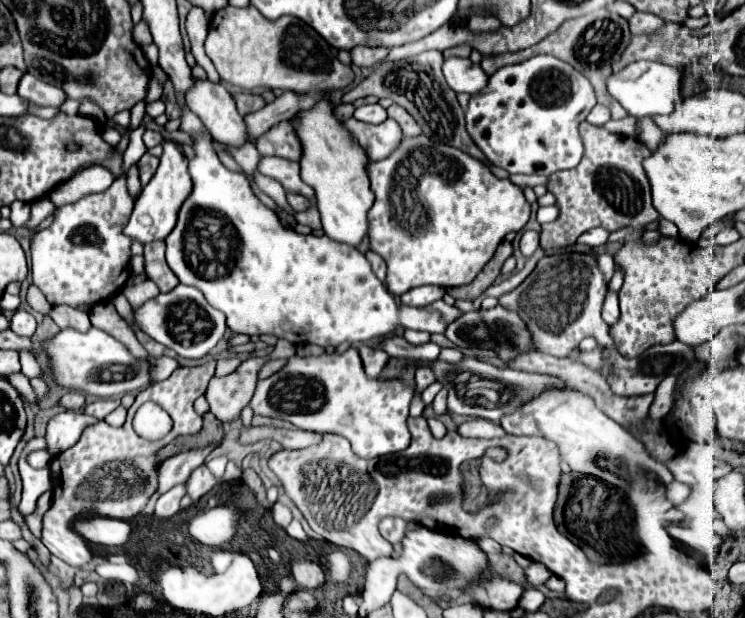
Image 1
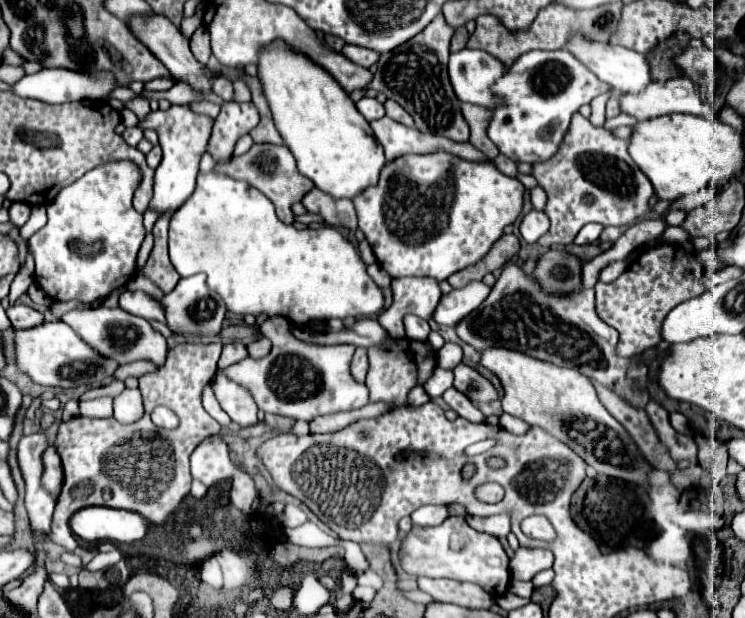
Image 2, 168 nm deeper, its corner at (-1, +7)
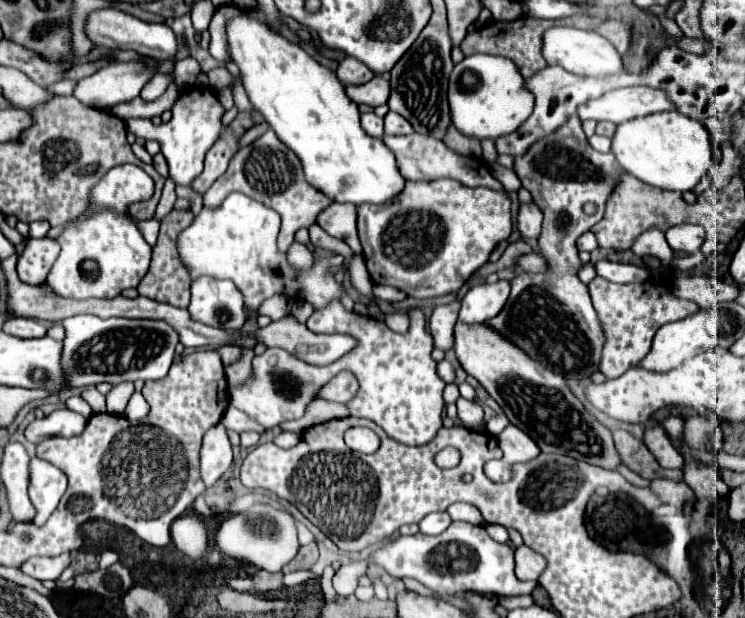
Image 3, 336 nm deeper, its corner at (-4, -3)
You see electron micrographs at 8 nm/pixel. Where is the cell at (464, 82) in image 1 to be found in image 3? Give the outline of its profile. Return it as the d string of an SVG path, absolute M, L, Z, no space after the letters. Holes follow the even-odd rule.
M470 55L452 69L448 103L452 125L462 135L482 141L514 133L532 115L534 95L526 89L526 79L520 75L512 59L496 55Z

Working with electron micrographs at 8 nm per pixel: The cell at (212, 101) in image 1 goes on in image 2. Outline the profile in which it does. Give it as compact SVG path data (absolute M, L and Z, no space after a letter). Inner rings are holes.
M153 15L153 17L133 17L129 27L133 29L133 33L137 33L137 39L143 41L153 55L157 55L161 59L161 63L169 69L169 73L173 75L173 79L177 79L179 83L187 83L195 93L211 93L213 91L213 75L209 73L209 69L199 63L191 49L189 49L189 41L181 35L181 31L163 15Z

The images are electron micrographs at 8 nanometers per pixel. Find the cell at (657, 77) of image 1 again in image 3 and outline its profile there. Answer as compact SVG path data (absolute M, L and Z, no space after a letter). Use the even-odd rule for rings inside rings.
M550 27L542 35L542 55L548 61L548 65L558 65L576 75L600 77L600 75L622 71L620 53L612 47L612 43L608 43L602 35L594 31L584 31L574 27Z

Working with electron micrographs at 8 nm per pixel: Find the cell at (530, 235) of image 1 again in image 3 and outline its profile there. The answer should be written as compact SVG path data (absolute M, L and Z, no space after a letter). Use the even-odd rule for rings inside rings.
M522 203L518 209L518 231L524 239L536 239L542 229L542 215L536 203Z

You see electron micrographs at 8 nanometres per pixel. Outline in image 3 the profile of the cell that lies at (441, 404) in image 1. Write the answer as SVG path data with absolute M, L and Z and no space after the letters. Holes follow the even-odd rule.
M458 397L456 407L458 407L458 417L468 425L478 425L484 421L484 411L476 401L468 401L468 399Z

